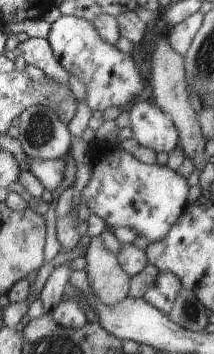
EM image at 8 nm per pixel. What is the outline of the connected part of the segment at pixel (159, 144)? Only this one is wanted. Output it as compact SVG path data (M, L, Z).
M152 99L134 100L126 109L130 114L128 127L132 129L133 138L140 145L153 149L156 153L170 153L179 146L178 129Z

